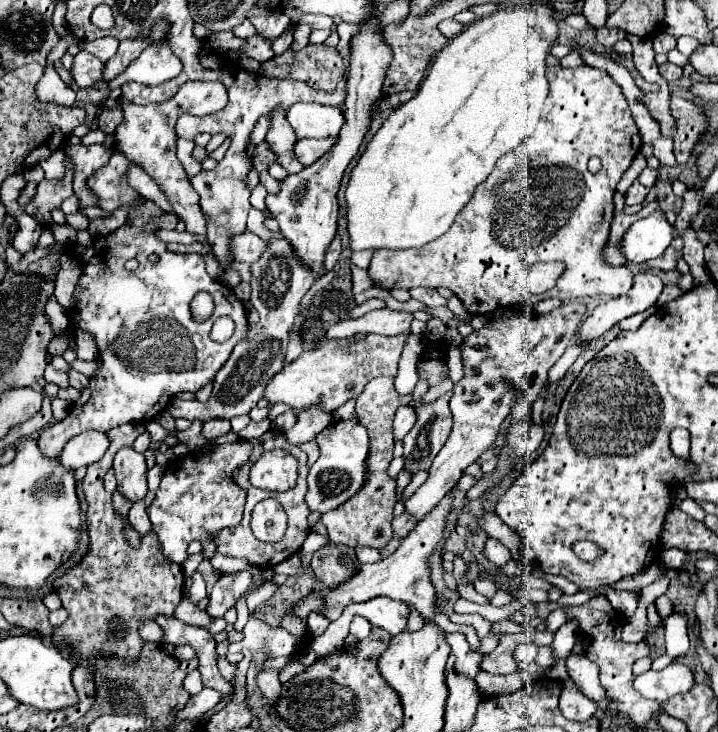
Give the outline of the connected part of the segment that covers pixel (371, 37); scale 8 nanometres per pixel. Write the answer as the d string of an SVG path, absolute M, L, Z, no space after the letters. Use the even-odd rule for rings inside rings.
M379 18L369 20L365 28L359 28L359 34L351 40L351 64L347 70L347 100L345 100L345 128L341 130L339 142L329 150L329 154L321 156L315 164L303 168L297 174L289 174L285 182L281 182L279 194L267 196L267 208L271 216L279 222L283 236L289 240L295 258L307 266L317 276L323 276L323 260L331 240L337 234L337 192L341 186L341 178L349 162L359 150L359 144L371 122L371 102L381 96L381 86L385 78L385 68L389 66L391 52L385 46Z

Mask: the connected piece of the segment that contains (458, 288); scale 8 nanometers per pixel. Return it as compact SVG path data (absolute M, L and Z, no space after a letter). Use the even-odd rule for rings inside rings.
M581 66L581 68L575 68L575 70L569 70L569 68L547 68L547 80L549 80L549 96L547 96L547 102L545 106L541 108L541 116L537 118L537 128L535 124L529 126L529 138L525 138L513 152L505 154L497 164L495 164L495 170L489 174L489 178L477 186L473 198L467 202L467 206L457 214L455 218L455 224L437 240L421 246L421 248L407 248L407 250L387 250L387 248L381 248L381 250L375 250L373 252L373 258L371 258L371 266L369 266L369 274L371 278L381 284L383 288L391 290L391 288L405 288L405 290L411 290L415 286L429 286L429 288L449 288L461 302L463 306L467 308L469 314L477 316L477 314L489 314L497 308L503 308L503 306L513 306L513 304L533 304L533 302L539 302L539 300L547 300L547 298L559 298L563 302L569 302L569 300L577 300L577 298L587 298L587 296L623 296L629 292L629 288L633 286L633 272L627 268L627 266L609 266L605 262L605 248L607 248L607 242L609 242L609 228L611 228L611 220L613 220L613 194L615 194L615 186L617 182L621 180L623 172L631 166L633 158L639 154L643 142L641 142L641 136L639 136L639 128L631 116L631 110L629 110L629 104L625 100L625 94L621 90L619 84L615 84L615 80L599 70L599 68L591 68L591 66ZM573 76L577 80L575 88L573 88ZM589 158L601 158L601 172L599 174L591 174L587 170L587 162ZM535 262L563 262L565 264L565 272L557 278L557 284L555 288L539 294L539 296L529 296L531 290L529 290L529 268L535 264Z

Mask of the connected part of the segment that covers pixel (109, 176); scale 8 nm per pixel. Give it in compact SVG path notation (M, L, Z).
M115 152L109 164L89 178L89 188L93 188L93 192L101 200L101 208L113 212L115 208L139 198L139 194L127 184L129 164L131 160L127 160L121 152Z

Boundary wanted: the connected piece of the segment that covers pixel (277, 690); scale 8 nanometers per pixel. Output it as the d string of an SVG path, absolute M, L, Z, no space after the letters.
M259 670L257 672L257 682L259 682L259 690L263 692L267 704L271 706L271 714L275 716L275 704L281 698L281 682L277 680L279 670Z

